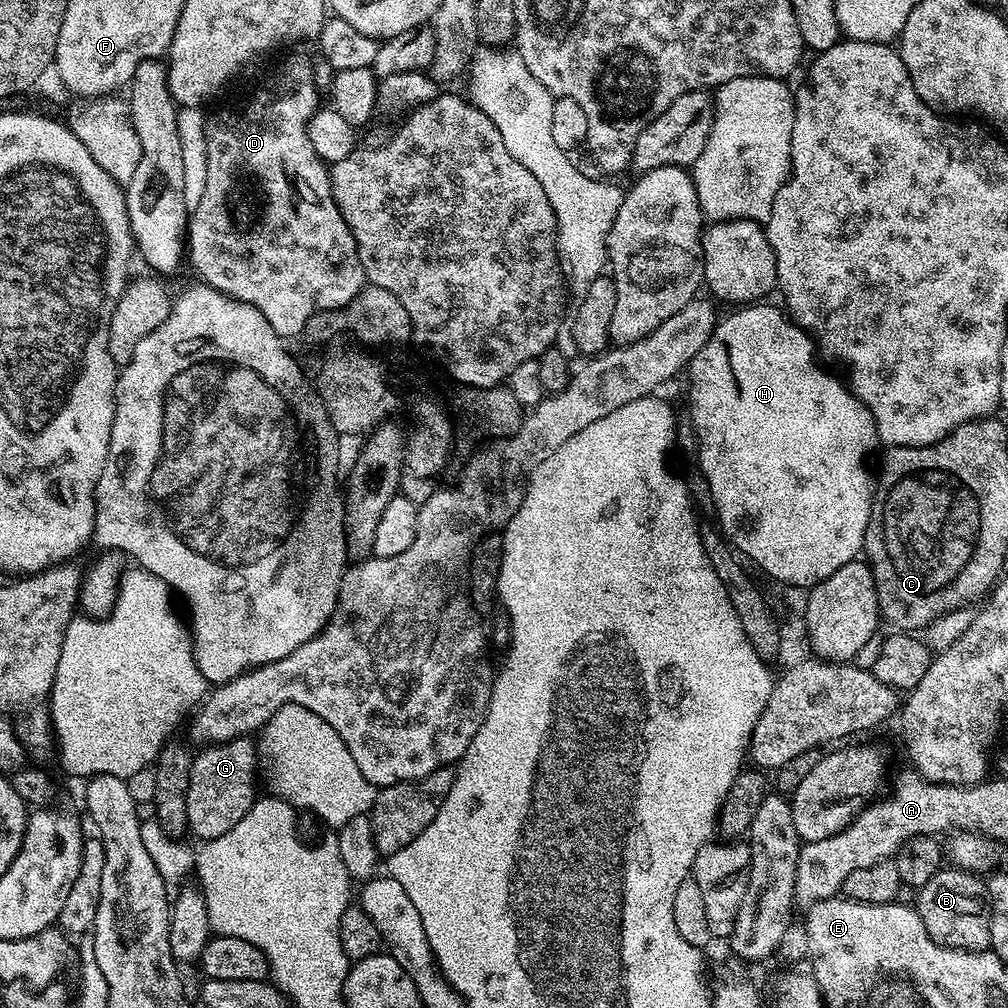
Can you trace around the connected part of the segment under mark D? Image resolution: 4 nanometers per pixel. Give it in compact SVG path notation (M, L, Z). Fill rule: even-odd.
M288 56L272 72L272 77L261 88L252 92L252 97L245 104L237 108L224 108L207 117L204 122L204 134L206 136L206 191L202 198L198 198L198 206L191 209L188 218L188 230L186 233L186 260L192 263L192 268L197 272L199 279L211 288L217 288L220 292L240 300L244 304L254 306L262 314L262 318L280 335L281 338L288 336L300 336L303 333L306 322L314 318L320 312L345 308L350 301L360 293L366 284L366 273L360 264L358 250L342 214L332 197L332 177L330 168L320 155L314 150L308 133L308 118L316 113L321 107L322 96L314 86L311 73L311 59L304 56Z

